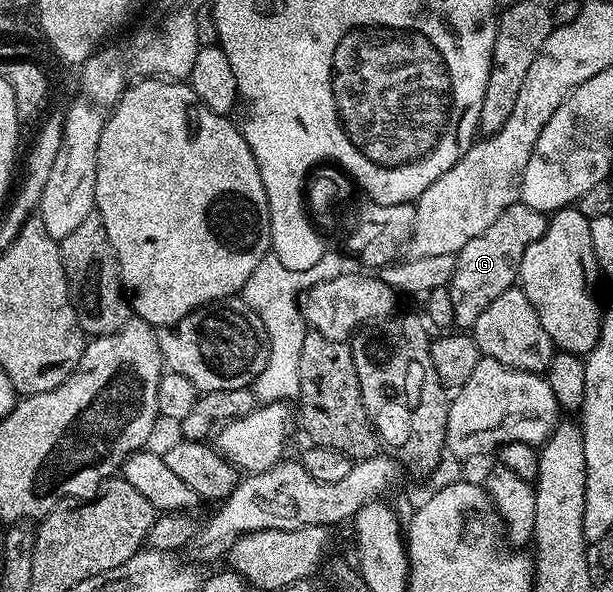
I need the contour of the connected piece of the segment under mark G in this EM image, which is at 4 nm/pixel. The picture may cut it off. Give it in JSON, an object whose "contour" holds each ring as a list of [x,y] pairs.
{"contour":[[[521,203],[508,207],[488,231],[480,231],[476,239],[464,243],[462,250],[454,259],[454,274],[449,283],[452,295],[452,311],[454,325],[459,330],[473,330],[476,319],[484,312],[484,307],[496,299],[496,295],[504,295],[518,279],[520,259],[524,259],[524,251],[540,239],[546,230],[547,214],[536,211],[532,207]]]}

